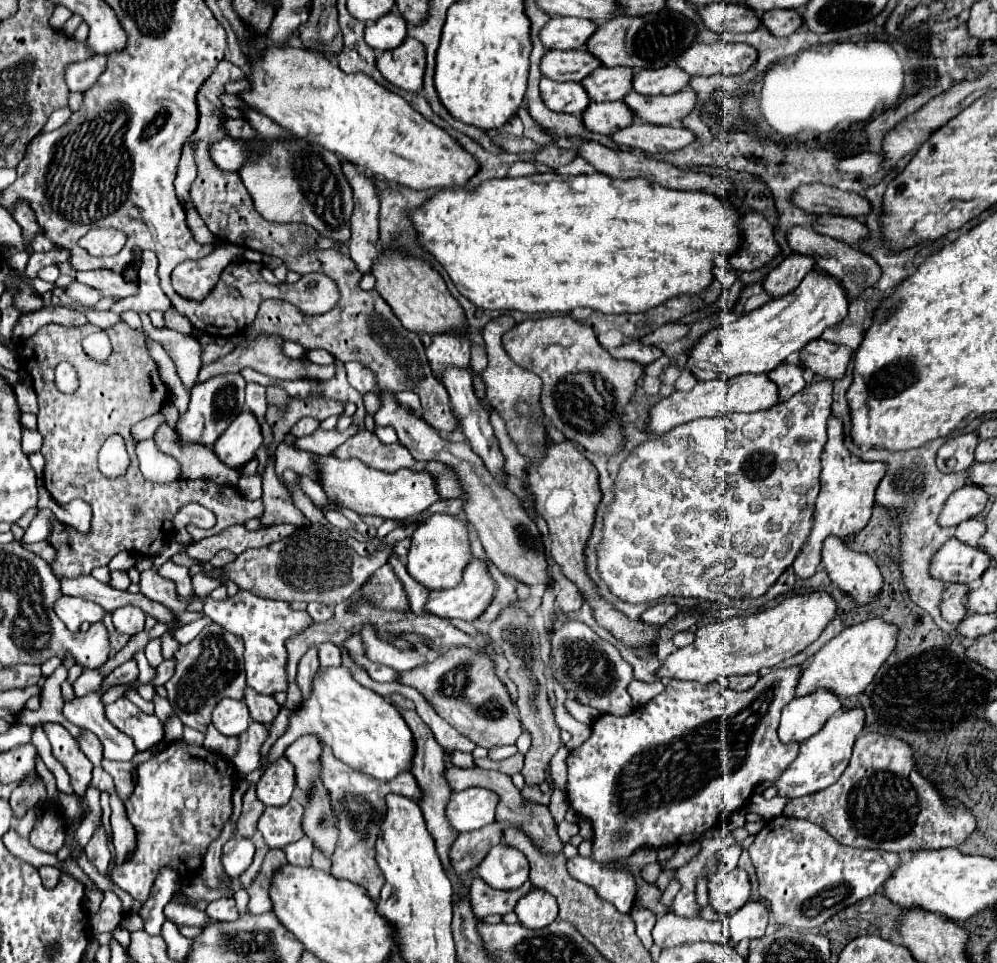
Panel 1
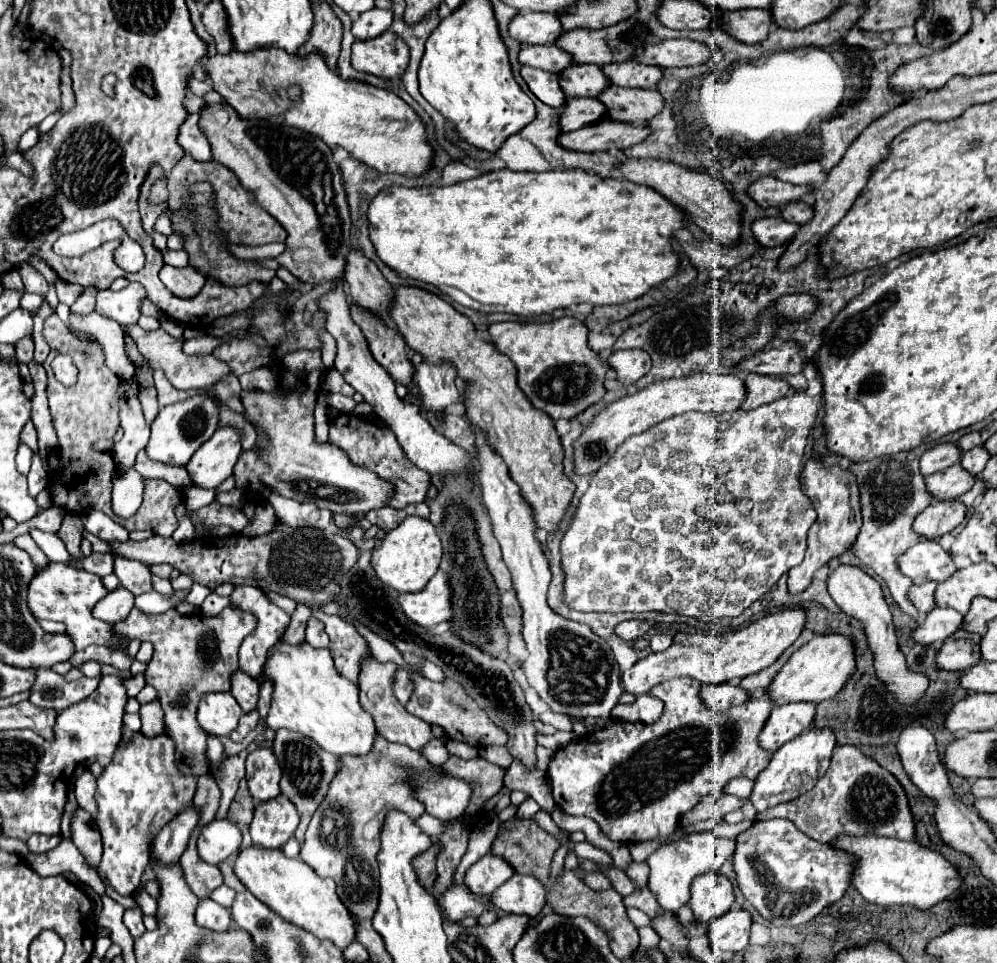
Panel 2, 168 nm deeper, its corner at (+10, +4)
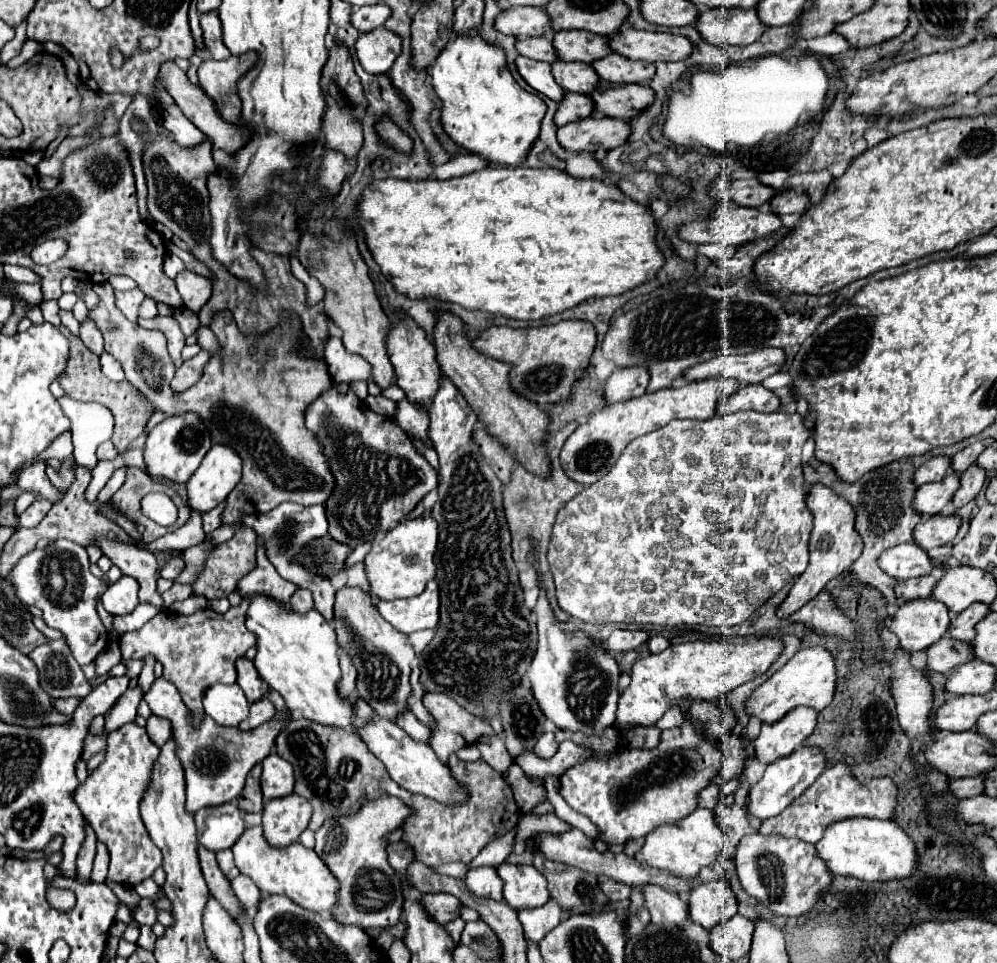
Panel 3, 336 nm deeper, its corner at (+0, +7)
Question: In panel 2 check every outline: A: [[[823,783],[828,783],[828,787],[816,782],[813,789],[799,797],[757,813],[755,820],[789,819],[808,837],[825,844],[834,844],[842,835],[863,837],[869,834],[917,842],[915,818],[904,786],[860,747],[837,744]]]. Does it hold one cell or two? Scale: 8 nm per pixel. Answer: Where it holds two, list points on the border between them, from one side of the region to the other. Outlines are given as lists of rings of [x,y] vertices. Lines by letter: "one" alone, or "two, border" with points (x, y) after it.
A: one

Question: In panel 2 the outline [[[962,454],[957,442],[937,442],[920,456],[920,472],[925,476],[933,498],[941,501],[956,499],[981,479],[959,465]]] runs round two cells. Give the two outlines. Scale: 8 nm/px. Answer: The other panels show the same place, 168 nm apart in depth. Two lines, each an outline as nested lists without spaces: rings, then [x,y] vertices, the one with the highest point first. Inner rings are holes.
[[[957,442],[932,443],[919,459],[920,472],[924,476],[932,475],[938,471],[960,464],[962,450]]]
[[[959,464],[925,476],[928,491],[933,498],[941,501],[960,497],[972,489],[972,485],[979,479],[981,476],[969,473],[964,466]]]

